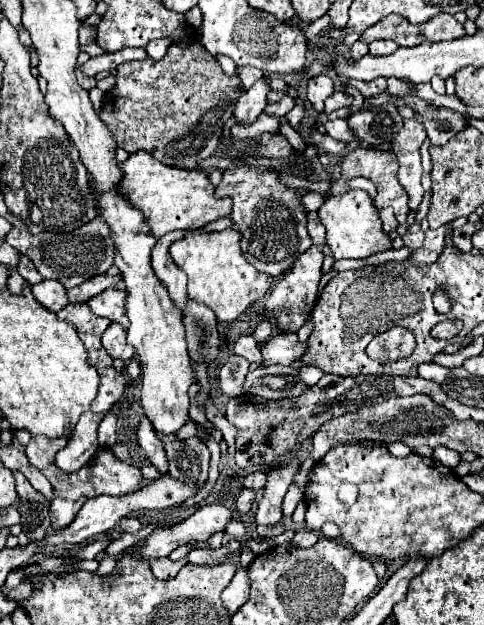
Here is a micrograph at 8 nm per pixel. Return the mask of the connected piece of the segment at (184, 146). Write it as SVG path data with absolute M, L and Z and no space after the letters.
M199 42L189 46L169 46L161 60L147 58L145 62L125 62L117 68L117 84L103 98L101 120L113 132L117 146L129 154L137 150L149 152L153 158L167 166L177 166L185 170L199 170L197 156L211 156L217 140L223 132L225 122L231 118L233 104L245 92L239 78L229 78L221 70L215 56L209 56Z

